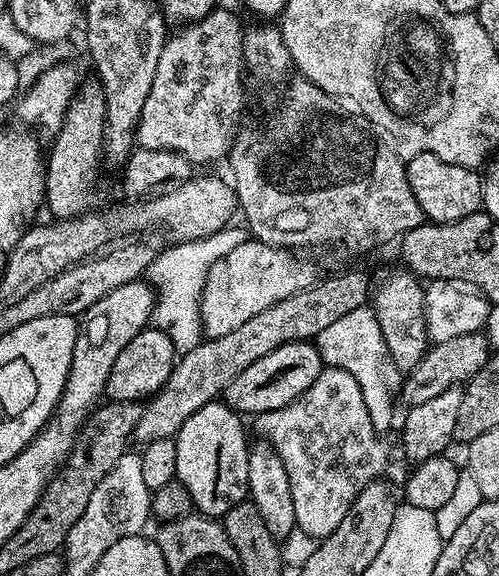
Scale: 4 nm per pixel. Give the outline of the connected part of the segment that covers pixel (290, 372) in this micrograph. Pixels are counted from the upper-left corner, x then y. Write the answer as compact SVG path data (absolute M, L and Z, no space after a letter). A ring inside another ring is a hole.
M313 341L289 342L268 352L268 356L260 356L256 364L248 364L248 368L244 368L244 372L240 372L240 376L236 376L232 384L228 384L224 401L242 416L272 412L276 408L292 404L292 400L308 392L308 388L312 388L316 376L320 376L322 369L322 357Z

